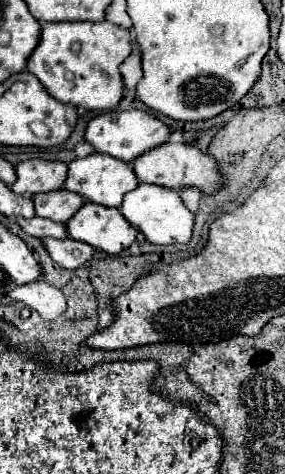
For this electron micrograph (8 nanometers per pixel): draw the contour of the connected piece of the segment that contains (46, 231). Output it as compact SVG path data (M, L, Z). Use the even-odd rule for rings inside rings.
M32 217L32 219L16 219L16 223L22 227L24 233L32 235L32 237L38 237L38 239L44 239L44 237L54 237L54 239L64 239L68 237L66 235L66 227L56 223L56 221L50 221L50 219L42 219L42 217Z

